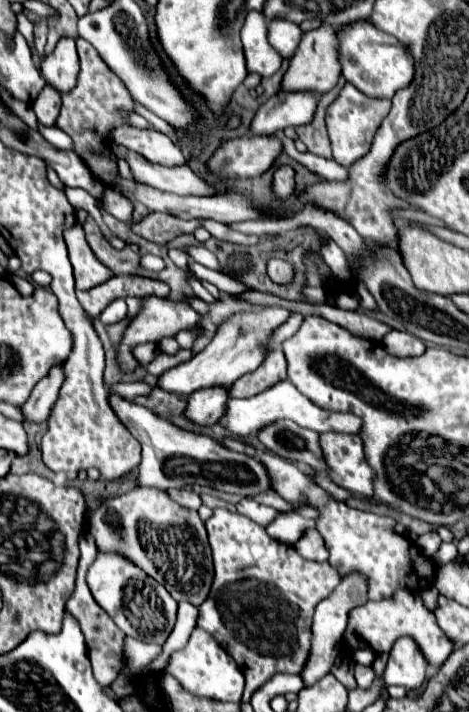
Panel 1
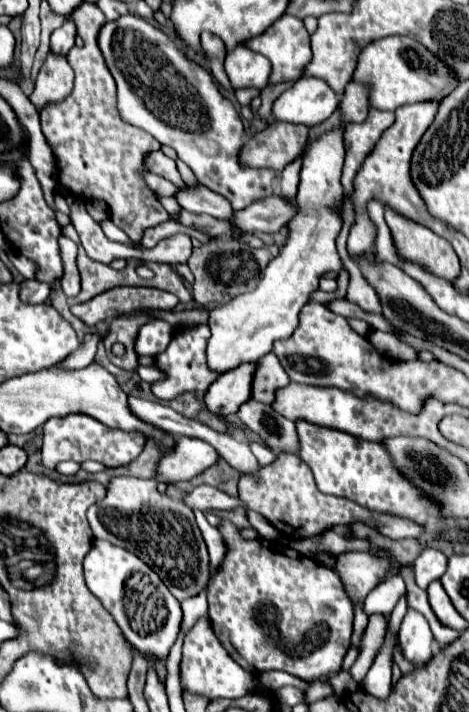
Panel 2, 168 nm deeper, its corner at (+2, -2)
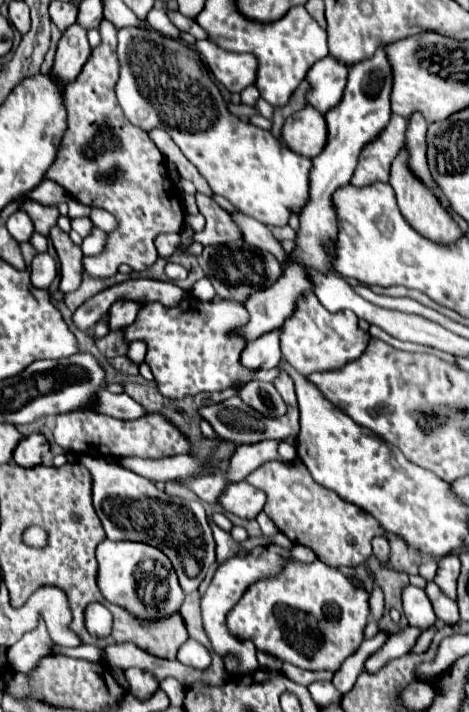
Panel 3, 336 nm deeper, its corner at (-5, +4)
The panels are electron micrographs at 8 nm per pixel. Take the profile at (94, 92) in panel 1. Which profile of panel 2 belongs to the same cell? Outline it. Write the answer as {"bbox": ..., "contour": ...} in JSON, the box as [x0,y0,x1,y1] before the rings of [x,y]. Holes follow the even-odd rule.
{"bbox":[40,3,170,243],"contour":[[[82,3],[70,19],[76,23],[76,31],[84,39],[84,46],[74,46],[66,57],[76,73],[76,81],[72,93],[64,101],[52,103],[40,111],[42,131],[54,149],[58,183],[74,197],[108,203],[114,225],[138,243],[144,229],[156,227],[170,217],[154,193],[138,177],[138,171],[144,169],[144,153],[160,149],[160,143],[156,143],[156,139],[152,139],[146,131],[124,123],[124,119],[120,119],[120,111],[116,111],[116,83],[96,43],[98,31],[106,21],[104,13],[98,7],[92,7],[92,3]]]}

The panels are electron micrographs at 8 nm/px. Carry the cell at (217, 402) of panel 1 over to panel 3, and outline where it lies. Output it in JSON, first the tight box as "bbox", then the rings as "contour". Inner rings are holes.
{"bbox":[241,329,281,369],"contour":[[[275,329],[271,333],[265,333],[263,337],[257,337],[247,345],[241,353],[243,365],[249,369],[273,369],[281,363],[281,349],[279,349],[279,333],[281,329]]]}

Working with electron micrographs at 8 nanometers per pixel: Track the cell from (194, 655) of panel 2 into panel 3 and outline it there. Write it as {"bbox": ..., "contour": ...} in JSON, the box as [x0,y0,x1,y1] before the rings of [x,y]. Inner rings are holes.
{"bbox":[201,545,317,675],"contour":[[[293,545],[291,549],[283,549],[283,547],[255,547],[245,557],[231,557],[229,561],[223,561],[217,567],[217,571],[215,571],[205,595],[203,595],[203,601],[201,601],[203,625],[205,625],[205,631],[207,631],[207,637],[211,639],[211,645],[213,645],[215,653],[219,653],[221,657],[225,657],[227,653],[237,655],[237,659],[239,659],[237,675],[253,673],[253,671],[259,669],[259,665],[257,665],[253,641],[241,641],[241,639],[237,639],[237,637],[233,637],[229,633],[229,629],[227,629],[227,613],[235,607],[235,603],[247,591],[247,587],[251,587],[251,583],[279,575],[287,567],[287,563],[291,563],[291,561],[311,563],[315,559],[317,559],[315,553],[311,549],[307,549],[307,547],[303,547],[303,545]]]}

